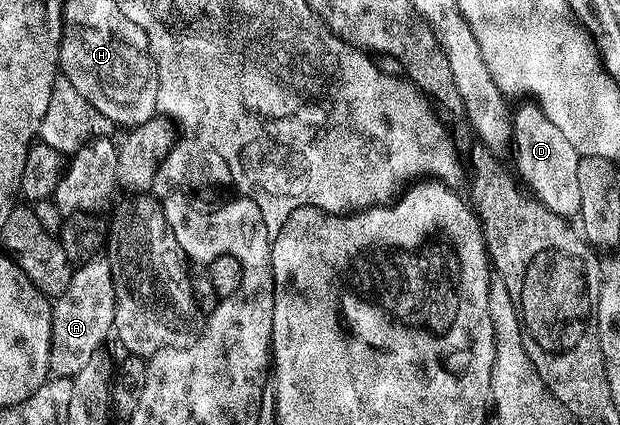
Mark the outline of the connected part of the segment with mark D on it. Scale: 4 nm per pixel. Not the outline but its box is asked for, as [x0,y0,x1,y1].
[515,102,581,217]

